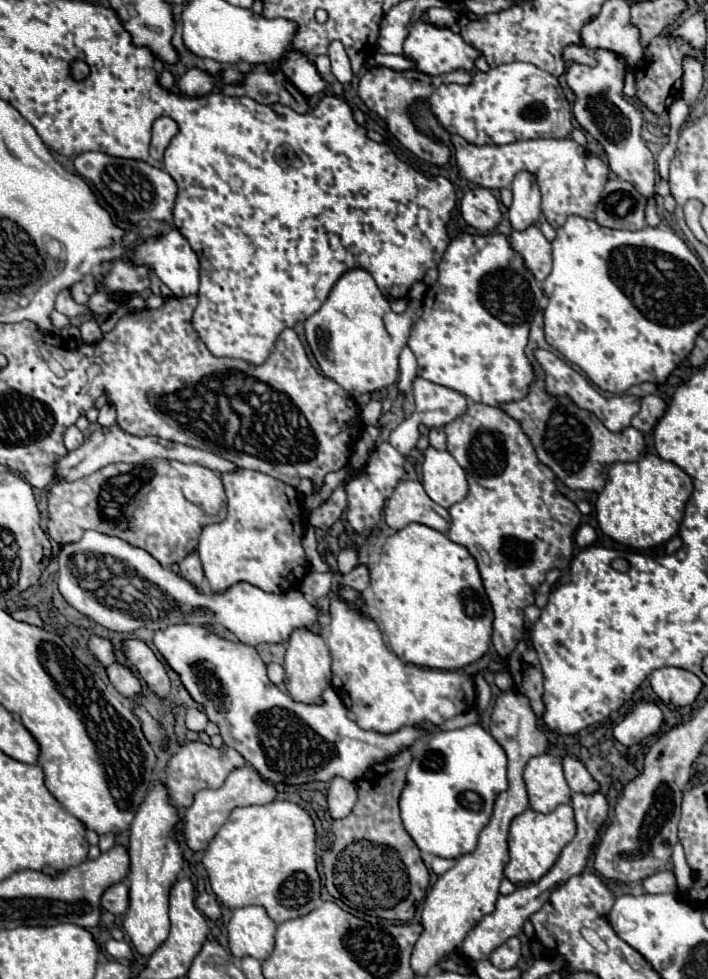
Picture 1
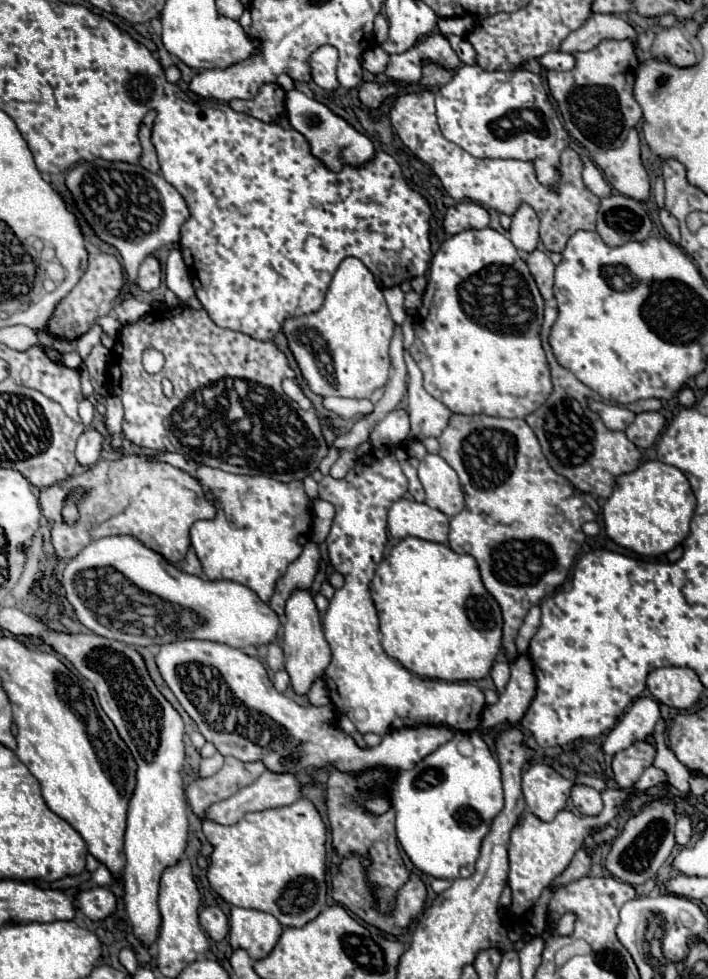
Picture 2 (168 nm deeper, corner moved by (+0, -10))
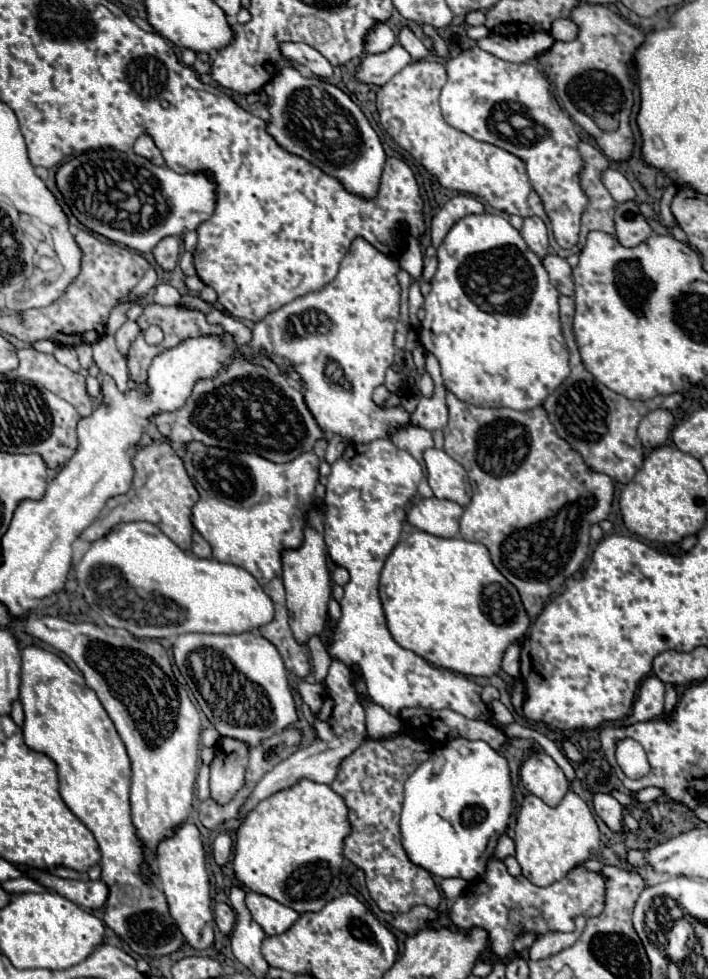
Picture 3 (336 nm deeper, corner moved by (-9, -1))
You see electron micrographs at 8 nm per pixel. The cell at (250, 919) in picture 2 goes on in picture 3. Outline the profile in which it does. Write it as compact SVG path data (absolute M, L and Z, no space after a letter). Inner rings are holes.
M251 890L247 892L247 908L267 936L283 934L299 918L299 912L295 912L293 908Z

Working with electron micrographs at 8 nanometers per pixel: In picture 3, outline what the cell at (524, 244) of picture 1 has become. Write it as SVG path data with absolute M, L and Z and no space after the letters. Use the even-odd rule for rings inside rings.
M549 254L543 258L543 266L551 278L551 284L565 296L573 296L573 276L571 276L571 266L567 260L559 258L557 254Z

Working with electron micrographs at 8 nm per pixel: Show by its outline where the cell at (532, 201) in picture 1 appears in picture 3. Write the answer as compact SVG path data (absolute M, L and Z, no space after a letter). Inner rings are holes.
M533 216L533 218L525 218L523 228L521 228L521 236L527 242L527 246L539 256L545 258L549 254L549 242L547 242L547 228L543 224L541 218Z

